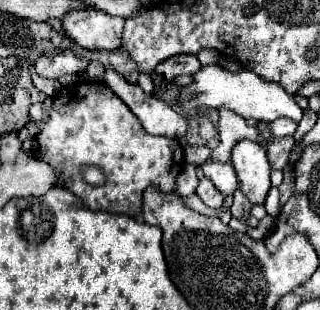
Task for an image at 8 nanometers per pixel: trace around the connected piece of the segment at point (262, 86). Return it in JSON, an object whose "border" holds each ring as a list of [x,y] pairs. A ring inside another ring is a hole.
{"border":[[[204,66],[196,76],[194,84],[180,88],[180,106],[188,112],[202,112],[210,108],[228,108],[244,118],[256,118],[256,120],[278,120],[278,118],[292,118],[294,122],[302,120],[304,110],[298,106],[294,94],[288,94],[278,86],[276,82],[266,82],[264,78],[258,78],[258,74],[252,74],[250,70],[242,68],[240,72],[224,70],[222,66]]]}

